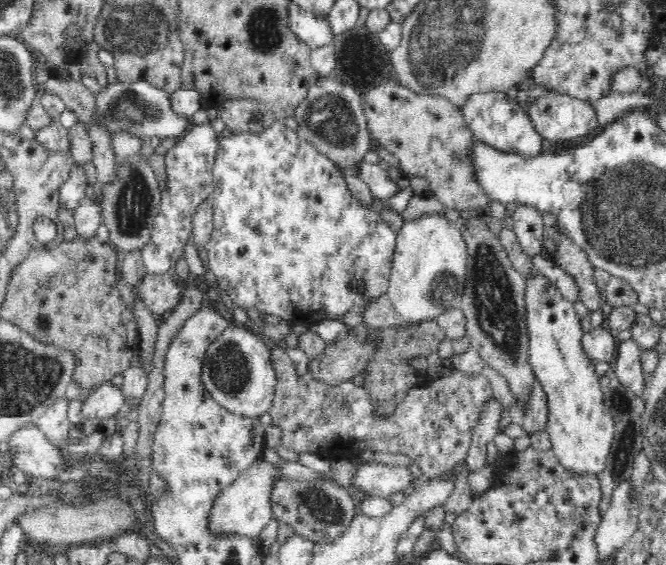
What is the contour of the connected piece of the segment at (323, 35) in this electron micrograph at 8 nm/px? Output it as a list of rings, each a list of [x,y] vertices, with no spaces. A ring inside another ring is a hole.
[[[290,4],[290,23],[294,34],[303,44],[311,48],[333,45],[335,35],[328,17]]]

